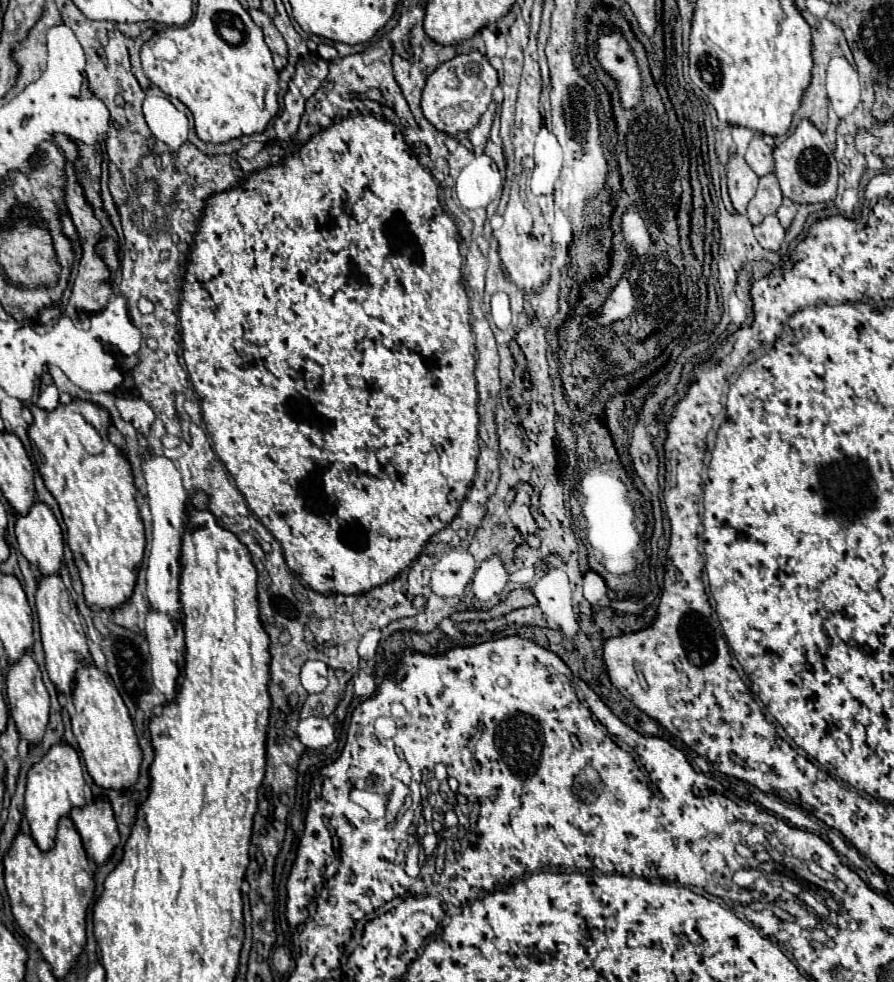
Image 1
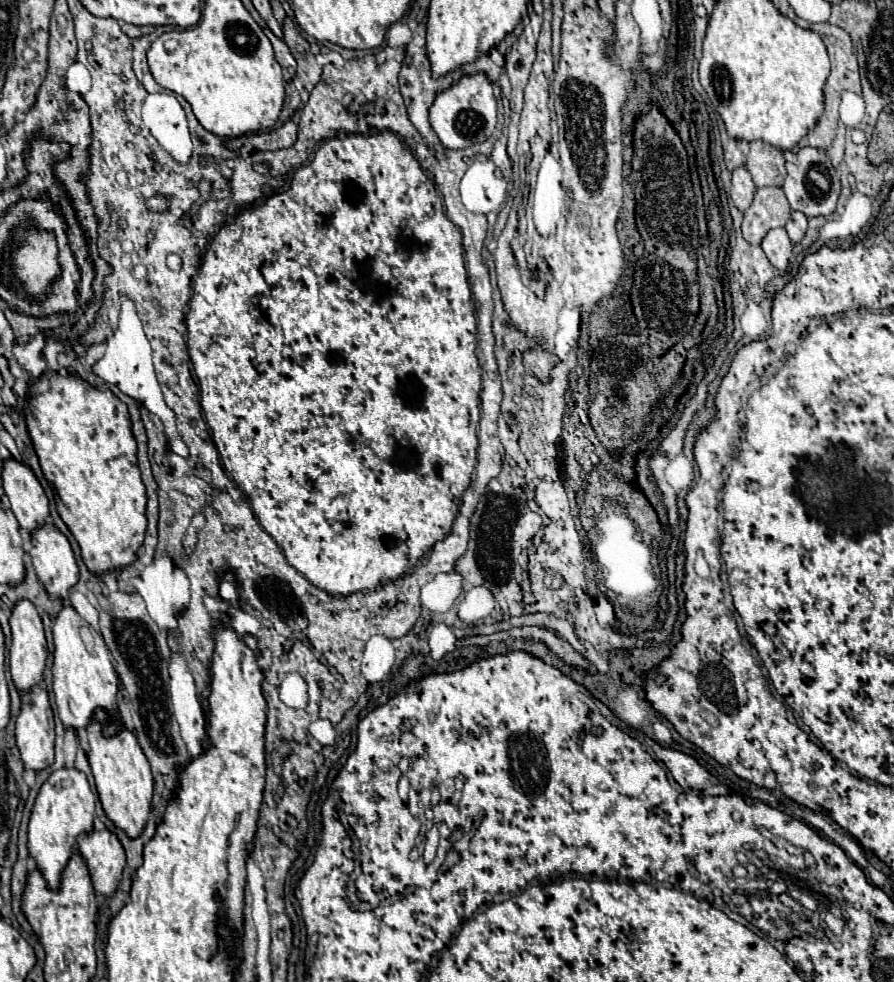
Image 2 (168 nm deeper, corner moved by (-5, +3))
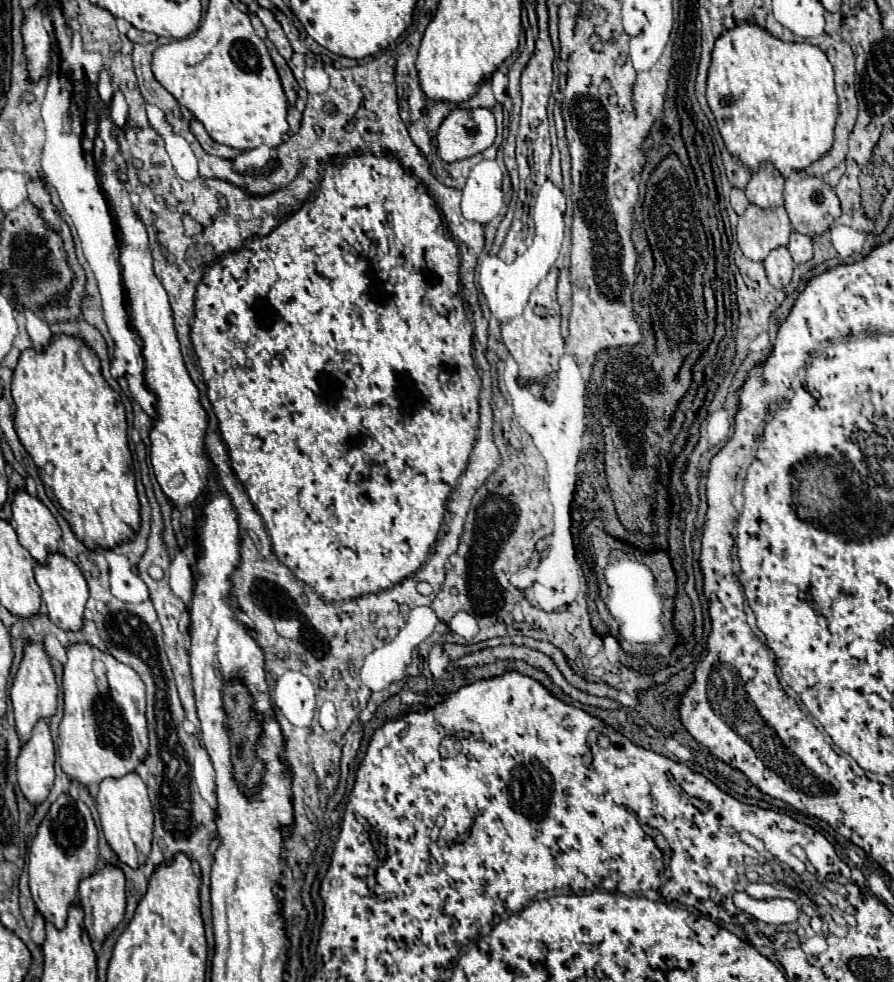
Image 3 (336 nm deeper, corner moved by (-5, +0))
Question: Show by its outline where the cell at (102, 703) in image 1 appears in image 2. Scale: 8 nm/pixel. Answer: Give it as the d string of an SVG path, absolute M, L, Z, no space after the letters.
M94 712L94 716L98 716L98 724L90 724L90 728L86 728L86 736L88 736L88 762L92 766L100 802L104 806L106 816L128 836L136 838L142 832L150 812L150 800L152 800L150 762L146 760L138 744L138 738L130 728L122 726L122 732L118 732L118 736L102 736L102 724L106 724L110 716L106 716L106 712Z

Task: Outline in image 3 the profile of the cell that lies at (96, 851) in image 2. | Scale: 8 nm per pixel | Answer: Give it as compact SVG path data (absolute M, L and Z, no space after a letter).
M104 865L92 877L80 883L80 905L84 907L84 927L94 945L102 945L106 937L122 923L126 893L124 893L124 873L118 867Z

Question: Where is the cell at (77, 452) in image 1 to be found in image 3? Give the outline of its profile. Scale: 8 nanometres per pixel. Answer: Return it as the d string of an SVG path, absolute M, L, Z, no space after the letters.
M54 335L46 347L22 351L14 369L12 397L16 405L16 433L38 465L38 471L44 471L46 463L54 465L52 475L48 475L50 489L60 507L68 511L64 517L72 525L78 539L82 539L86 547L102 549L112 549L118 543L132 539L140 523L140 503L130 467L132 453L126 439L124 405L120 395L102 377L100 361L86 341L70 335Z

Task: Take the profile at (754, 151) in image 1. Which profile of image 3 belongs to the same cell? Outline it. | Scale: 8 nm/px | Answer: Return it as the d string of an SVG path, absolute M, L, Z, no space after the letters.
M764 163L760 165L760 171L754 173L746 185L746 197L752 205L760 209L774 209L784 203L782 199L784 179L774 169L774 165Z

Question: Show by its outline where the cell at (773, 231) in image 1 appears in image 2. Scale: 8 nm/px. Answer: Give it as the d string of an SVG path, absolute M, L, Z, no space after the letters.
M774 228L770 230L764 240L762 240L762 248L768 256L768 260L778 268L784 270L788 266L788 258L792 254L792 242L786 236L784 228Z

